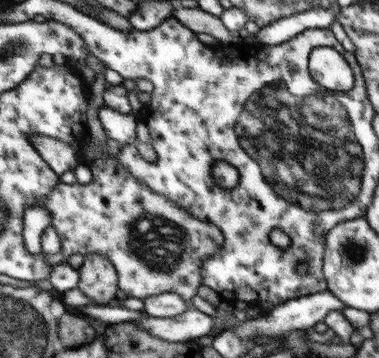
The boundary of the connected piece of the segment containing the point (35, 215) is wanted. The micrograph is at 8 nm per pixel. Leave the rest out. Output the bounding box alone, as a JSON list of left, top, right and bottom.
[22,206,51,254]

